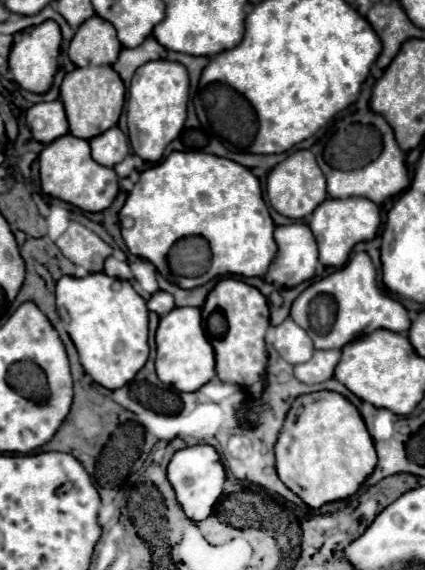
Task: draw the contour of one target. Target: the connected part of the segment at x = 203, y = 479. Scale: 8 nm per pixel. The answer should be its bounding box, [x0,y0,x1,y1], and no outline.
[168,446,226,520]

